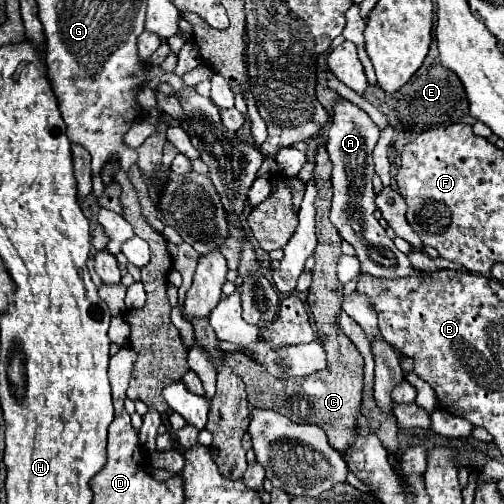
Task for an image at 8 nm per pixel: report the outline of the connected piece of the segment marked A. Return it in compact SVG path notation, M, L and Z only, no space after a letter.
M339 102L333 106L327 152L333 162L333 206L331 206L331 222L339 230L341 238L347 240L355 250L361 262L361 270L379 276L379 278L401 278L411 272L409 258L399 252L393 240L385 234L385 228L377 222L373 212L375 192L373 192L373 148L379 140L379 130L365 110L355 106L353 102Z

